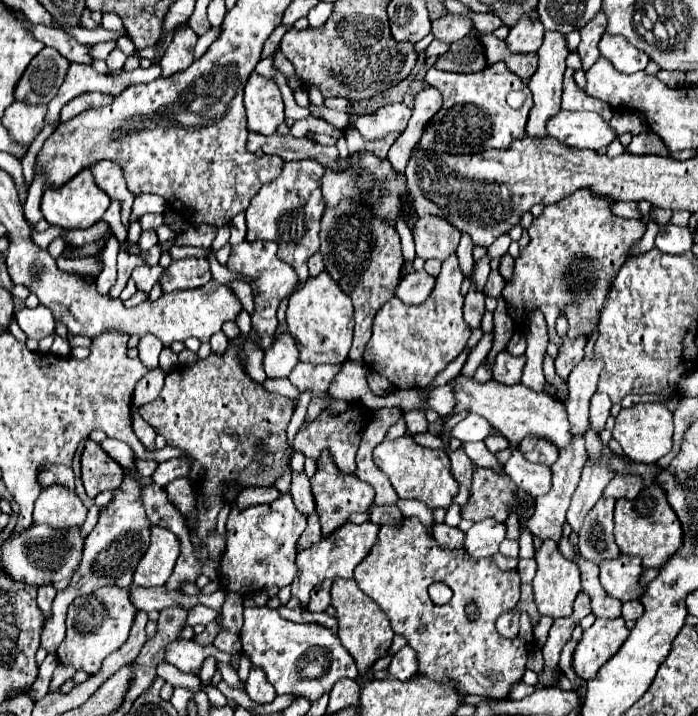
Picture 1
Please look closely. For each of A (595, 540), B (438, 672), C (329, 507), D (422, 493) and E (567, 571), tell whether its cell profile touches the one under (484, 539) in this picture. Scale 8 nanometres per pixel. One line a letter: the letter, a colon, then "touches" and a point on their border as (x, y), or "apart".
A: apart
B: touches (475, 557)
C: apart
D: apart
E: apart

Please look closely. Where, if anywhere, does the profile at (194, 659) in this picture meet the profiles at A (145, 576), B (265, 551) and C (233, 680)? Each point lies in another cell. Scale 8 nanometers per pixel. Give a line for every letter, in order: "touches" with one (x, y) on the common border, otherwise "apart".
A: apart
B: apart
C: touches (224, 664)

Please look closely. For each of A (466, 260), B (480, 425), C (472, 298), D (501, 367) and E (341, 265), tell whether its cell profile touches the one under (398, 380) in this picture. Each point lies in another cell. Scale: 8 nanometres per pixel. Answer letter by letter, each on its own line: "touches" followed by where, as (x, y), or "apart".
A: touches (459, 267)
B: apart
C: touches (463, 316)
D: apart
E: touches (372, 324)

